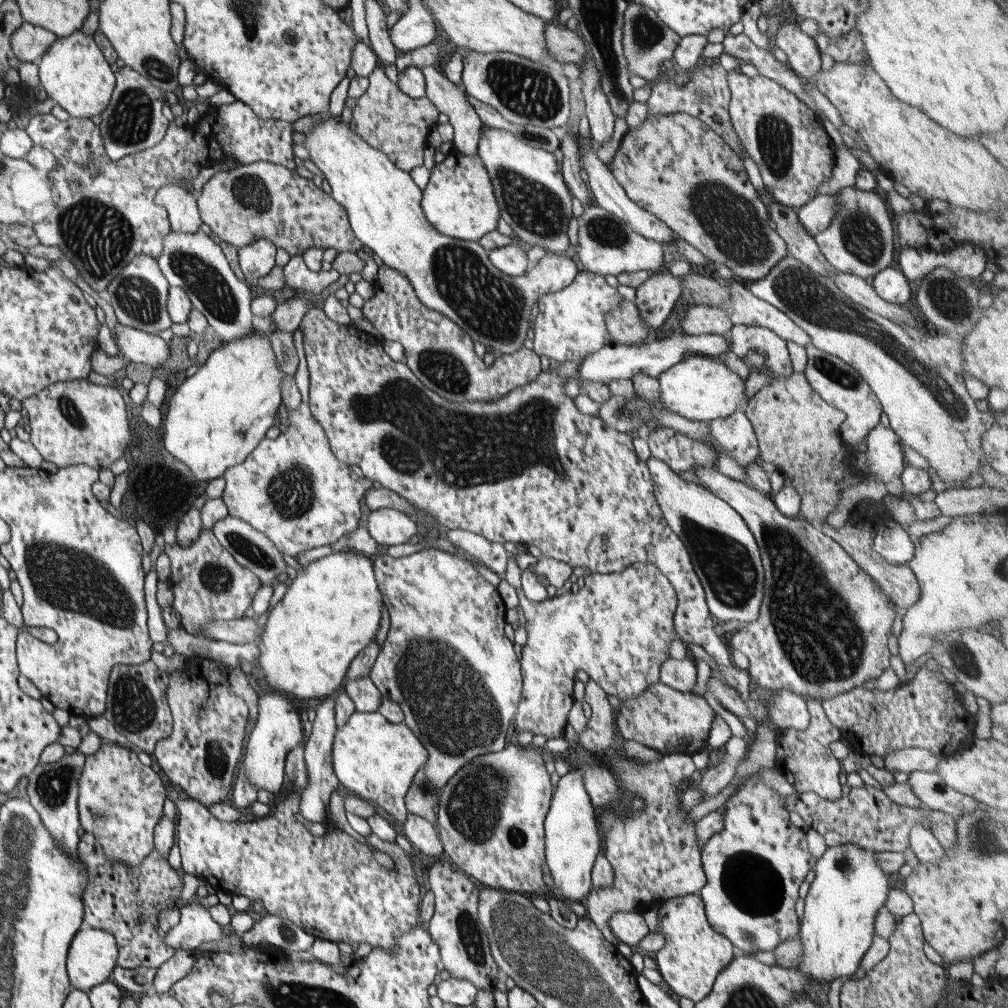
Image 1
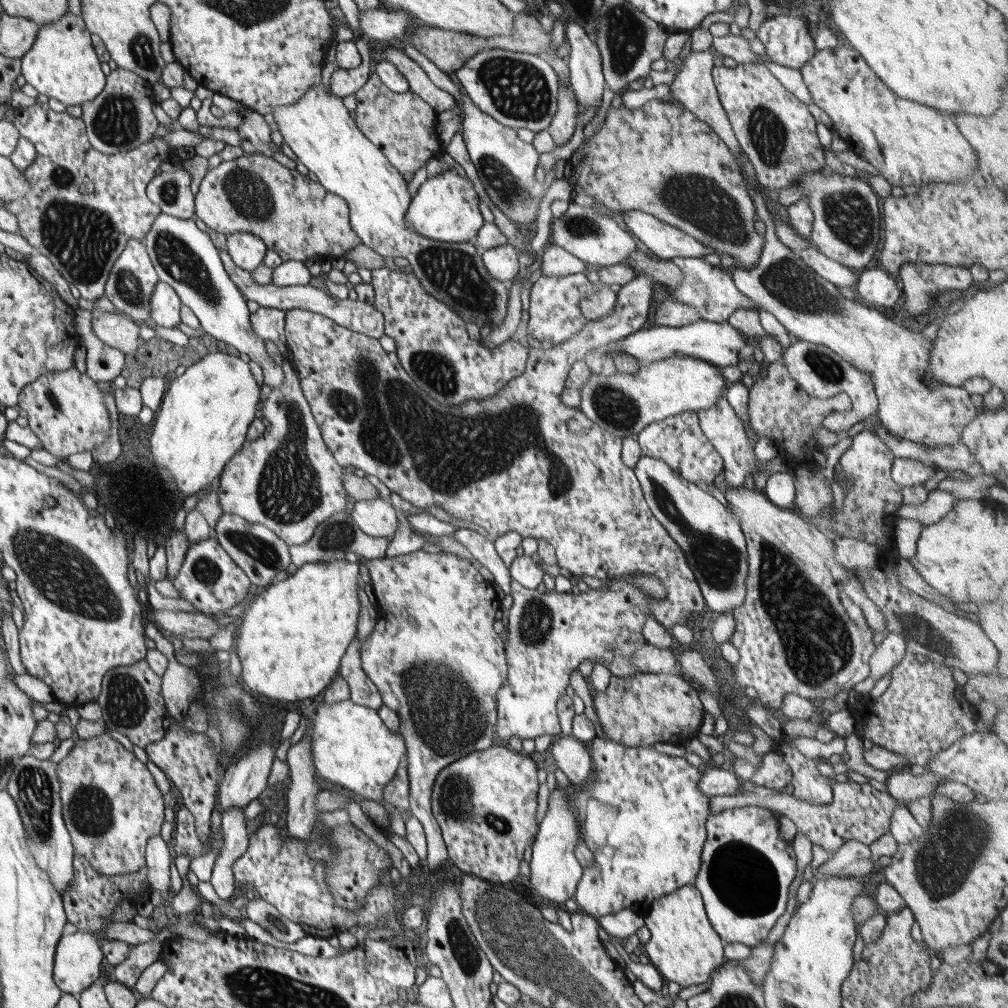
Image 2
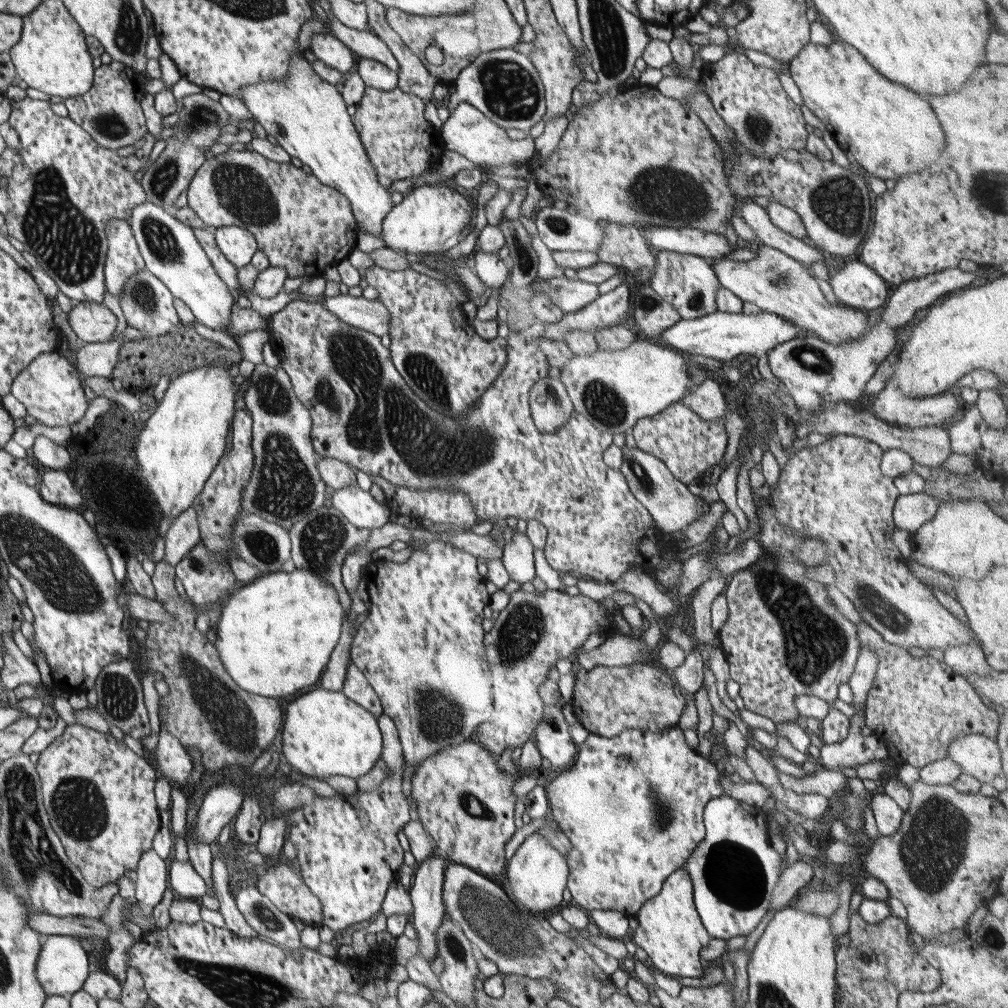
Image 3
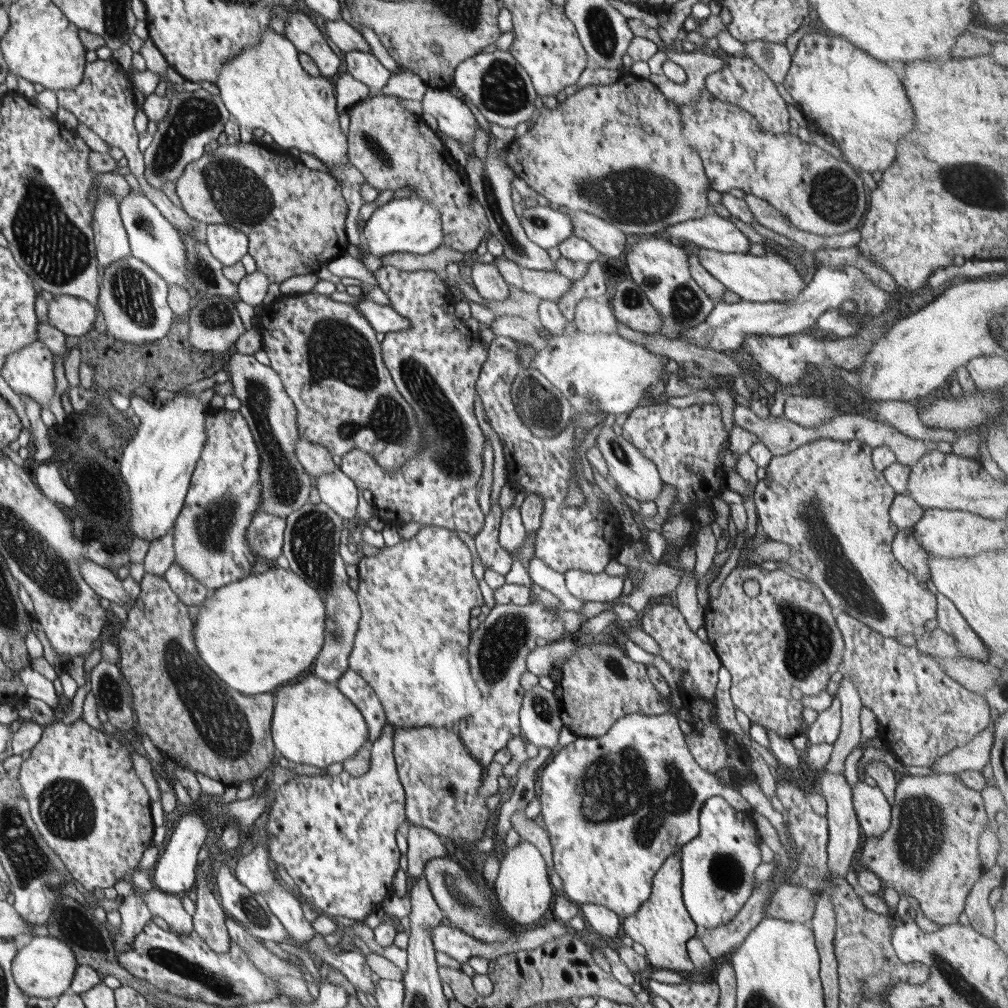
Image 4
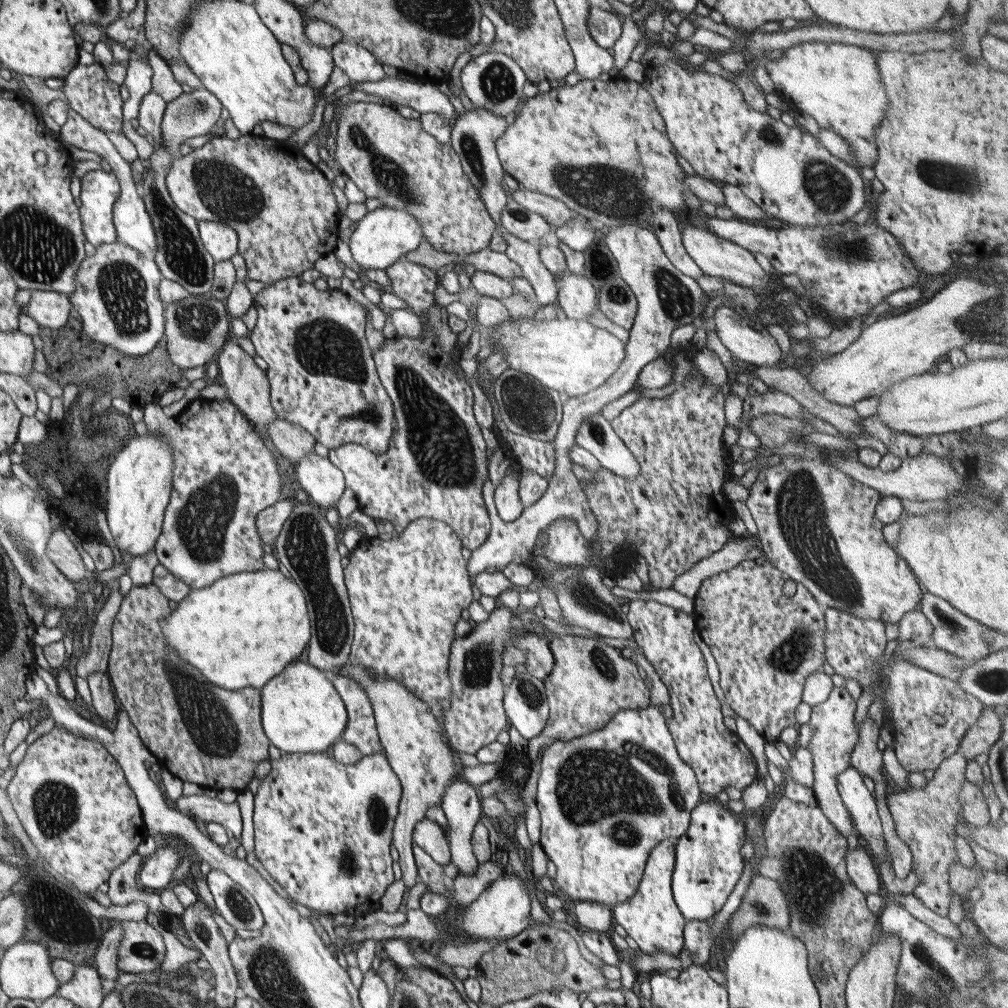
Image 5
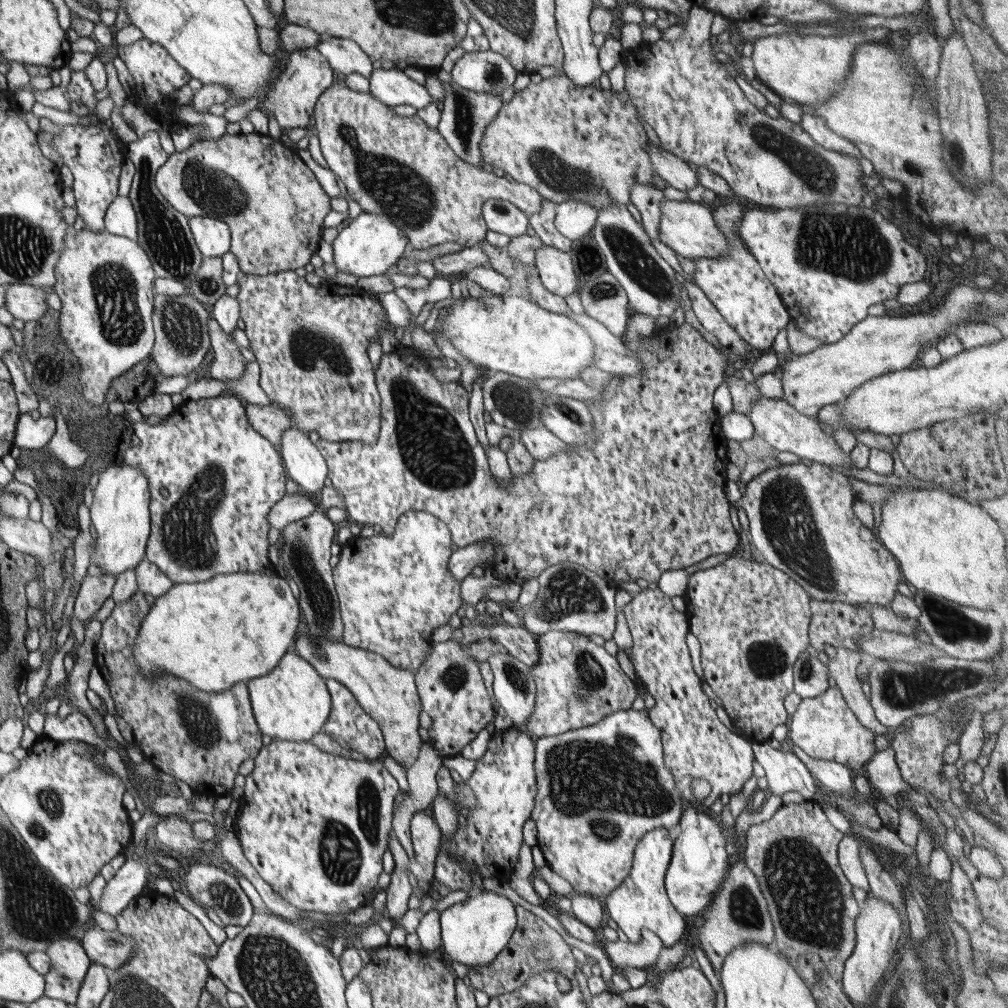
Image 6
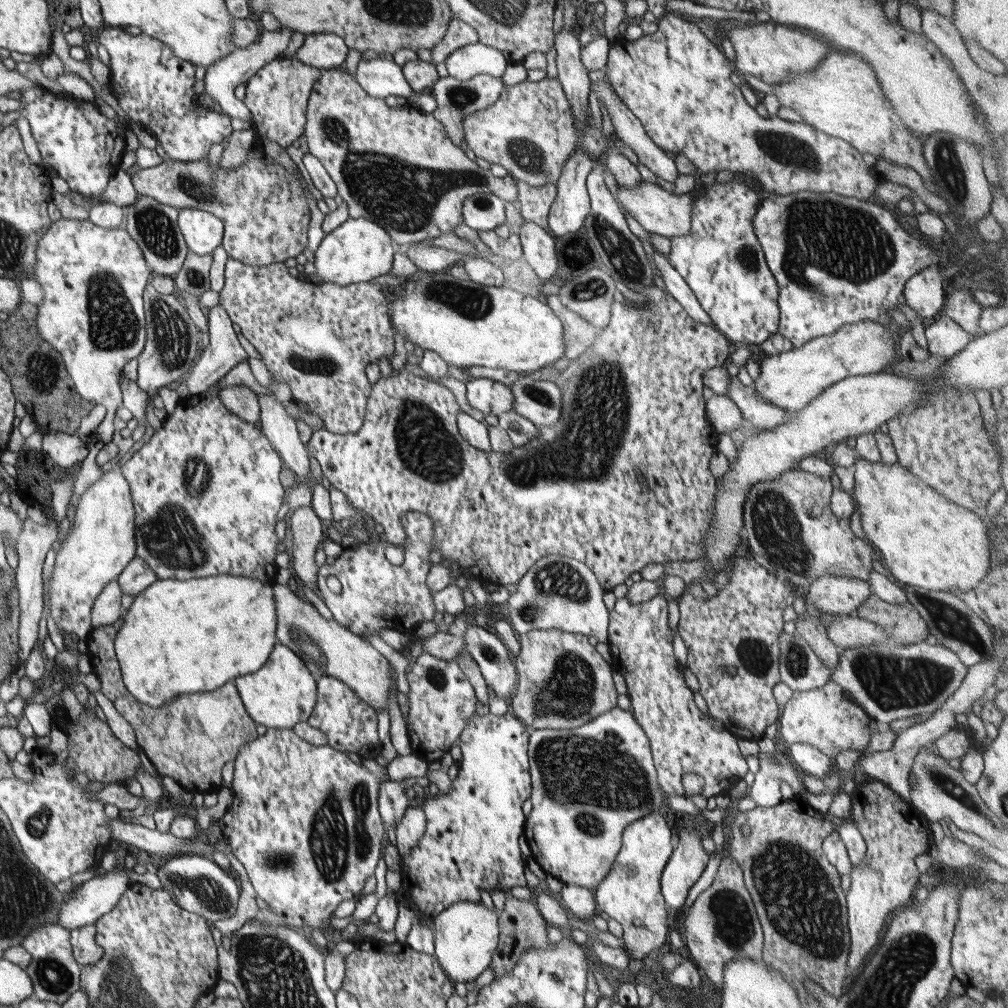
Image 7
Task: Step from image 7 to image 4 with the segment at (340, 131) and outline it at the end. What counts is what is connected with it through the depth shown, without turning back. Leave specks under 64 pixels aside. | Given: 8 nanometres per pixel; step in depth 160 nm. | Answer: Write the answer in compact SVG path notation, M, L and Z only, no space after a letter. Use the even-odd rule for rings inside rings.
M370 91L371 98L364 99L349 110L350 130L348 130L348 158L350 164L366 178L366 183L379 192L381 190L398 190L398 188L414 188L412 197L420 198L428 204L435 206L440 212L443 224L444 240L446 247L452 247L455 251L465 253L480 246L489 230L489 220L485 216L484 208L473 196L473 190L463 167L449 150L444 146L442 139L428 126L425 120L404 108L396 96L384 96L378 91ZM560 209L572 219L573 234L587 240L599 253L610 258L622 258L628 248L628 238L615 224L590 214Z

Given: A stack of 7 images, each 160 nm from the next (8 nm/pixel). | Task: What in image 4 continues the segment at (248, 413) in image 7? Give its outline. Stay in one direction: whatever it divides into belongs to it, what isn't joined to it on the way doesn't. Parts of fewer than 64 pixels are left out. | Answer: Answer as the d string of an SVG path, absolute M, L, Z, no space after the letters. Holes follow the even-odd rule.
M299 437L297 440L295 453L304 470L312 478L317 478L321 474L329 474L340 468L340 466L334 463L332 455L326 447L308 442L304 438Z

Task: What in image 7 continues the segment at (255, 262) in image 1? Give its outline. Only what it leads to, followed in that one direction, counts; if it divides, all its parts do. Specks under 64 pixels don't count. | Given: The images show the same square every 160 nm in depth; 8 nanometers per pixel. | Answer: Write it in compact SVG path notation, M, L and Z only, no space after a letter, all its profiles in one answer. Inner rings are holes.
M194 208L177 211L178 224L190 251L200 256L212 255L222 245L224 225L217 216Z

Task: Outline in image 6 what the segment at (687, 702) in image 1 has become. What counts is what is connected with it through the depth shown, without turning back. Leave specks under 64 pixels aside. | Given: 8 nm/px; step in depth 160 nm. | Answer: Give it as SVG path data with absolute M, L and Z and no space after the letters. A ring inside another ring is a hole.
M548 631L537 637L540 660L530 669L530 676L536 684L535 711L527 718L523 729L534 739L541 736L558 736L568 731L584 728L600 722L613 712L630 709L638 696L639 684L626 676L616 656L606 651L604 645L595 644L590 637L562 631Z

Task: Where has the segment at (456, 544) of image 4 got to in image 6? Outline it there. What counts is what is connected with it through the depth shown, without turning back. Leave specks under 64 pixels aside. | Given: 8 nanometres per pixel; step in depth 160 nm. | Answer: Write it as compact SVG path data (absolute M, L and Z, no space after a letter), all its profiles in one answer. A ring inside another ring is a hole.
M422 511L405 512L397 520L396 528L392 534L376 534L370 538L361 538L358 534L354 533L353 537L342 546L340 562L336 564L334 569L332 568L334 588L336 588L336 594L338 594L337 599L339 600L338 604L340 604L340 618L342 618L342 624L344 624L343 643L348 646L353 646L354 648L361 648L361 650L375 652L383 656L392 666L405 668L415 676L416 672L418 672L422 666L422 663L430 656L431 647L434 644L432 641L434 630L440 628L440 626L448 625L451 616L462 607L460 581L454 580L452 574L448 572L448 559L450 559L450 555L455 552L452 538L453 536L451 535L450 529L444 521L429 512Z

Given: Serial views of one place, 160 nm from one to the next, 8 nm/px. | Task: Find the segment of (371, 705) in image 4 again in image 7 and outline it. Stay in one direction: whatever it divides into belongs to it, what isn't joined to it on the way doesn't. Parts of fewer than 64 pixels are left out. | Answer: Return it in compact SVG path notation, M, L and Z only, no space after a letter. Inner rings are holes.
M322 676L316 682L316 706L307 723L324 732L328 745L354 758L376 759L382 752L378 737L378 716L371 706L360 700L356 693L342 681L332 676Z

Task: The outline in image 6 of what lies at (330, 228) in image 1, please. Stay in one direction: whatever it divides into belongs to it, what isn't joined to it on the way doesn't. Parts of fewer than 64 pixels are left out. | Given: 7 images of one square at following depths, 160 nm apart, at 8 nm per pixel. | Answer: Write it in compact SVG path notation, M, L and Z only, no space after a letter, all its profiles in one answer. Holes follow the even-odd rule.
M259 133L239 134L230 136L226 134L220 140L203 138L192 144L190 148L184 152L175 152L168 157L168 160L158 169L155 176L156 186L159 188L160 194L166 198L166 201L184 216L208 216L210 218L225 222L231 230L230 252L236 255L239 267L245 274L254 274L256 276L266 276L275 272L294 271L296 268L308 267L310 258L318 250L324 224L324 218L330 213L330 196L328 196L325 188L321 185L319 178L308 168L308 165L301 159L298 152L288 150L279 139L274 139Z

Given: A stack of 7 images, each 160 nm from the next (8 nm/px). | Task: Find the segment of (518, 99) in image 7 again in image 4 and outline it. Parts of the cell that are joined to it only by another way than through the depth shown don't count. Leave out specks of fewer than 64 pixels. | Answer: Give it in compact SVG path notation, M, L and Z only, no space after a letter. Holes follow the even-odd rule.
M622 74L616 84L612 85L590 85L578 90L572 96L566 98L563 103L557 104L555 110L549 110L542 106L540 116L534 121L534 127L526 132L525 136L515 138L514 141L505 147L510 168L515 172L516 177L525 180L538 194L544 196L550 207L581 211L596 216L615 224L626 234L659 235L666 227L684 222L685 220L696 220L702 218L711 211L708 207L708 190L711 186L706 176L703 160L697 150L689 148L686 139L682 134L682 122L680 112L676 103L671 102L650 80L639 78L633 74Z

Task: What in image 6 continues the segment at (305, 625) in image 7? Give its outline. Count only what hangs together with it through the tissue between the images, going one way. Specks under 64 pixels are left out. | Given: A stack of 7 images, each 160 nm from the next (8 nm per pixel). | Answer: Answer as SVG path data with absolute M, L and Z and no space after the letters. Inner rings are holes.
M295 636L292 650L307 660L326 679L333 679L346 686L360 706L376 721L383 732L386 754L406 769L417 760L425 743L418 733L422 703L416 690L415 676L405 668L392 666L383 656L344 644L342 640Z

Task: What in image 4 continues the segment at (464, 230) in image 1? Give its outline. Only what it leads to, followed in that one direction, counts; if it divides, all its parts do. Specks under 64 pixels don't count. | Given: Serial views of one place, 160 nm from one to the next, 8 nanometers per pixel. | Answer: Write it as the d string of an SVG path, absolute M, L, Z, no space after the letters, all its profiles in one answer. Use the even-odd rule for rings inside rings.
M416 197L392 199L377 208L364 227L362 236L366 237L370 246L368 252L382 259L394 253L428 254L434 252L444 240L440 212L432 204Z

